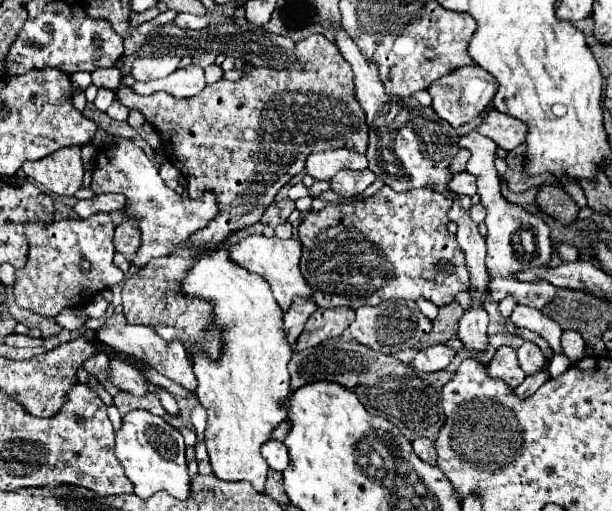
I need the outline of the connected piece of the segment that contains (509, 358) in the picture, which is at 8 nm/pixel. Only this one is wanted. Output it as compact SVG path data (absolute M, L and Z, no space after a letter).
M503 345L495 351L491 363L489 363L489 375L493 377L499 377L499 379L505 379L505 383L509 383L509 387L517 387L523 383L525 379L525 373L521 371L519 367L519 361L517 361L517 351L509 345Z

